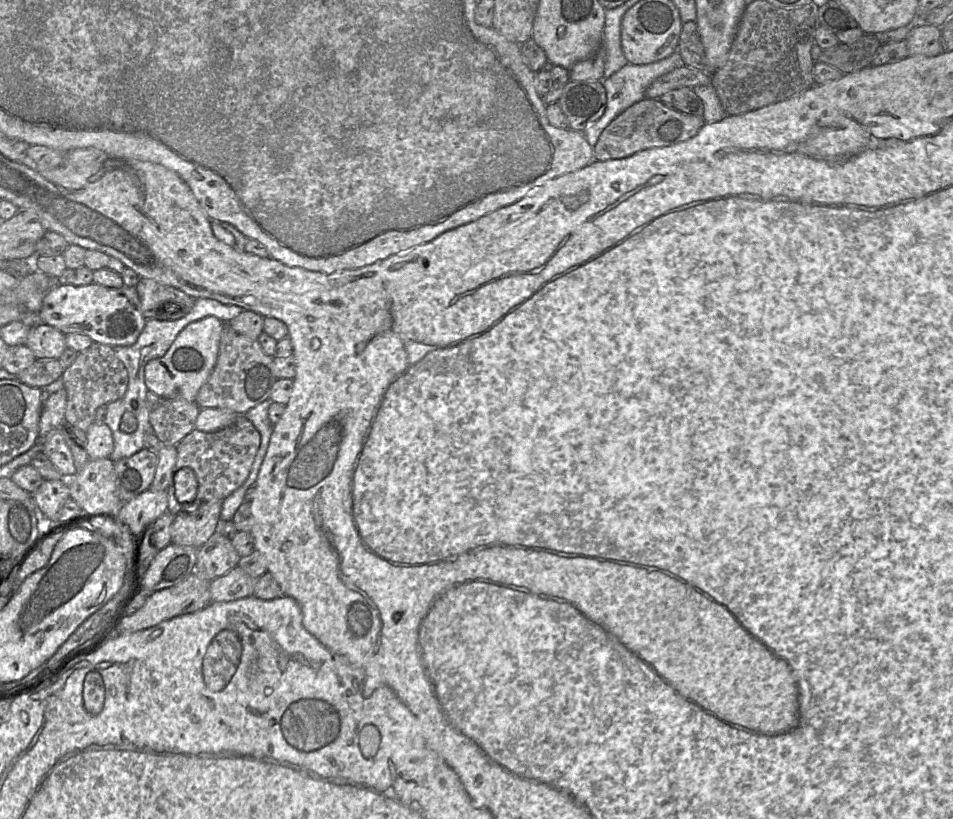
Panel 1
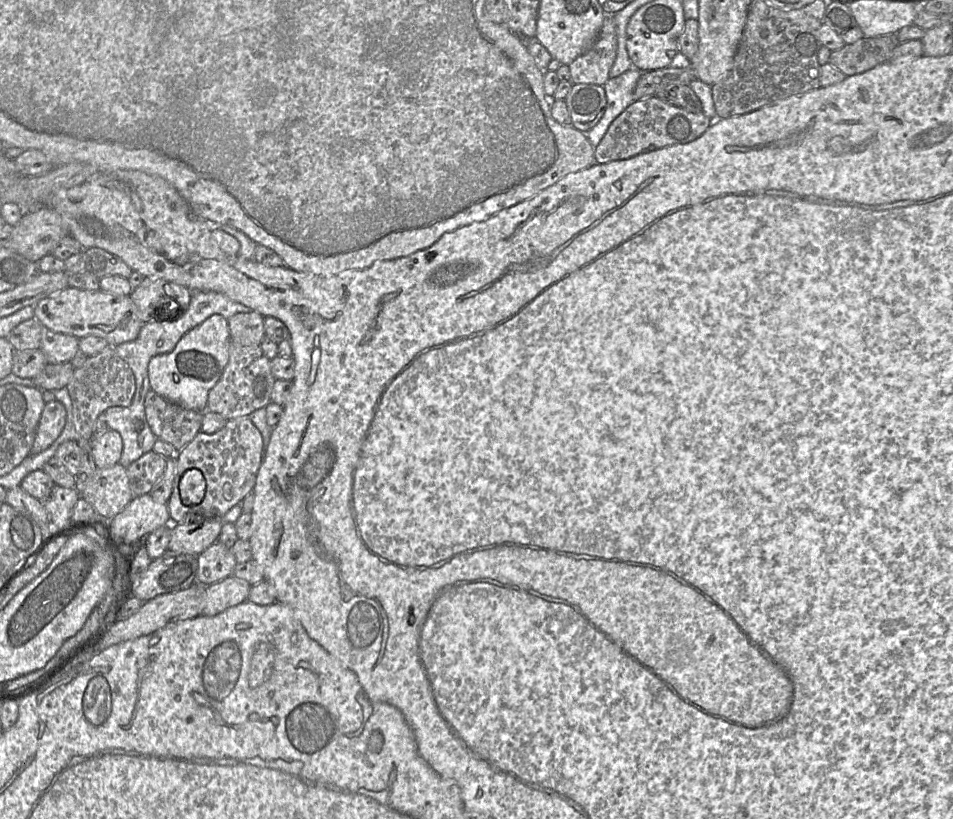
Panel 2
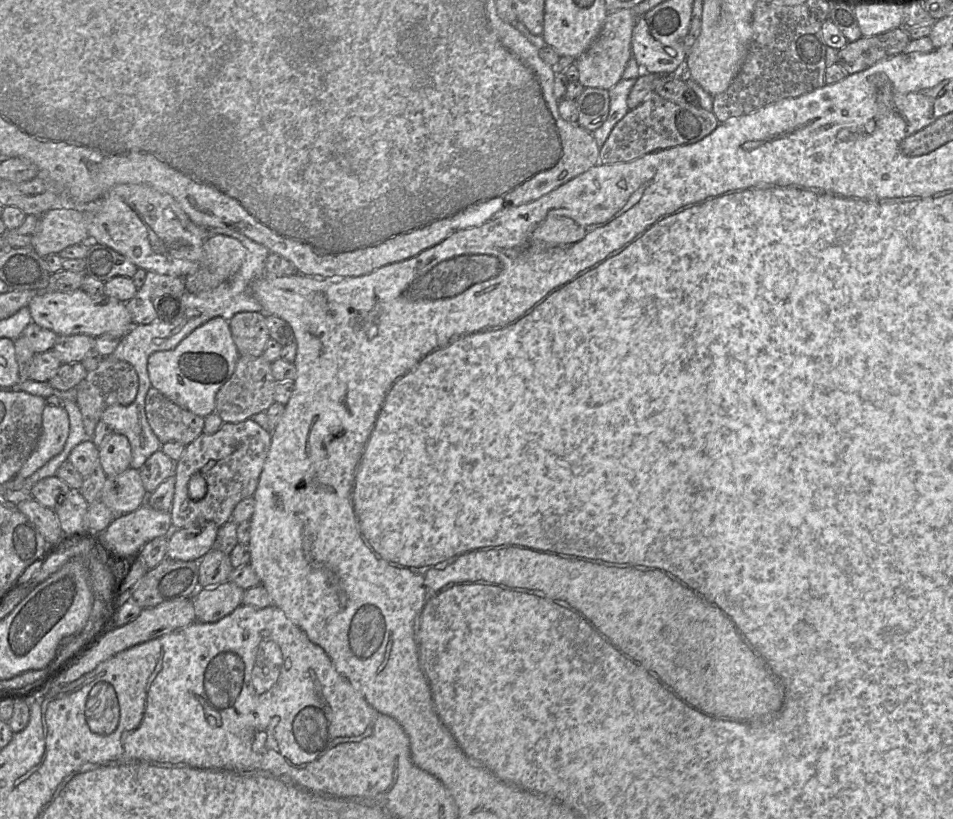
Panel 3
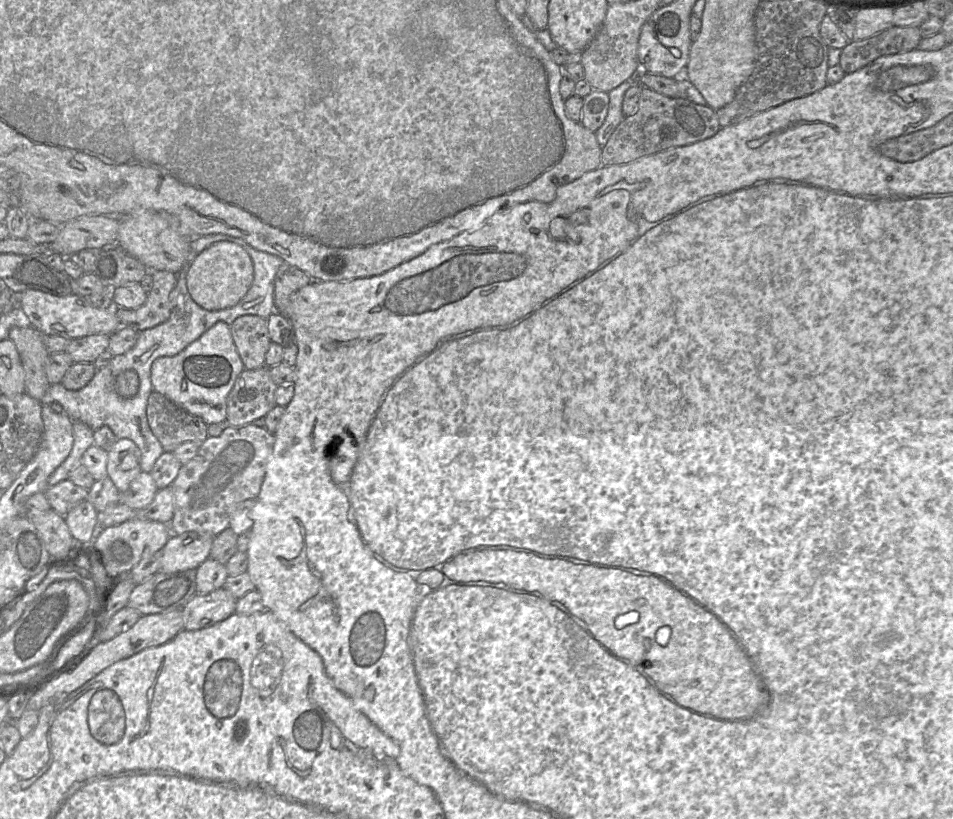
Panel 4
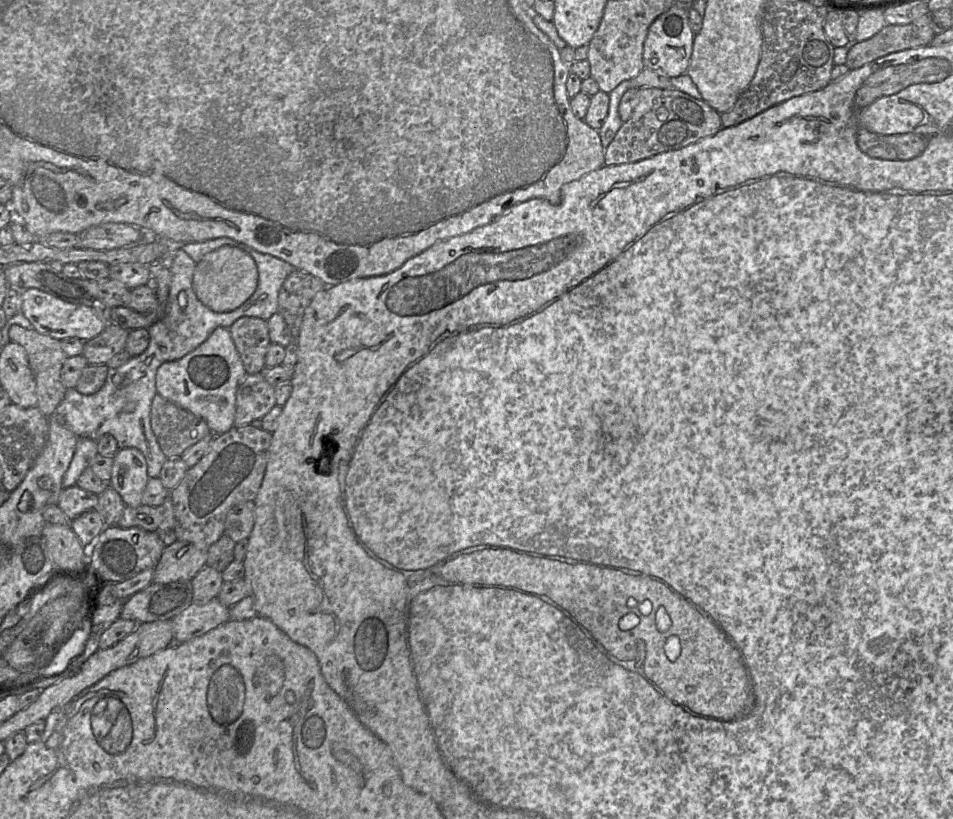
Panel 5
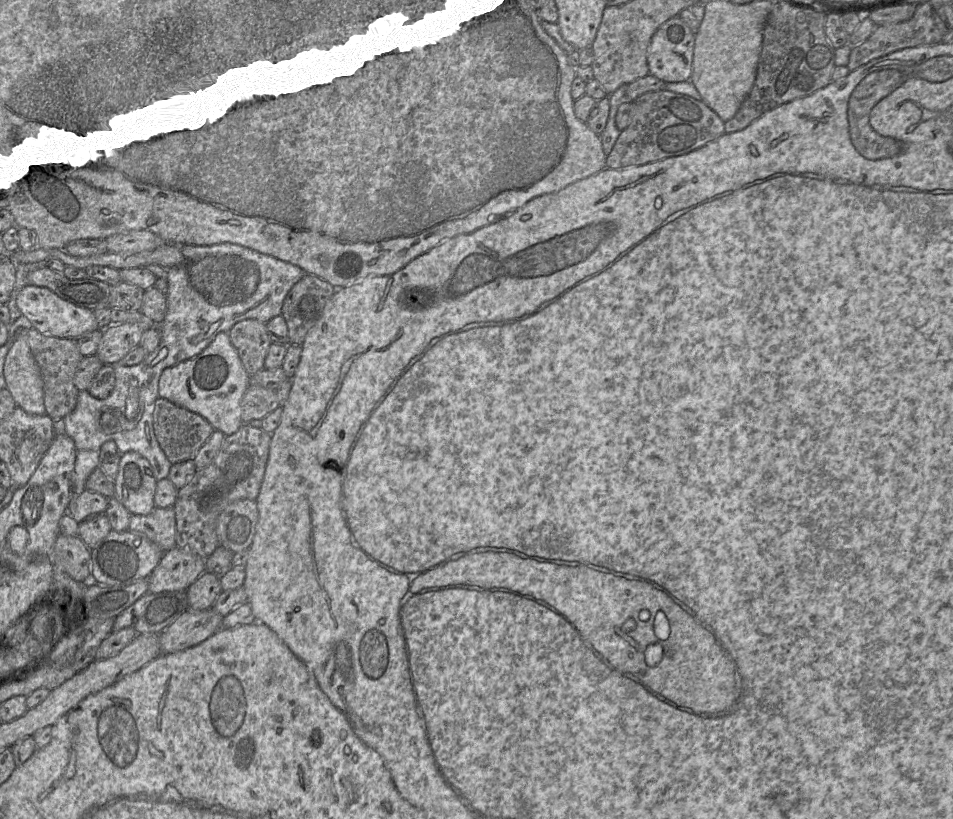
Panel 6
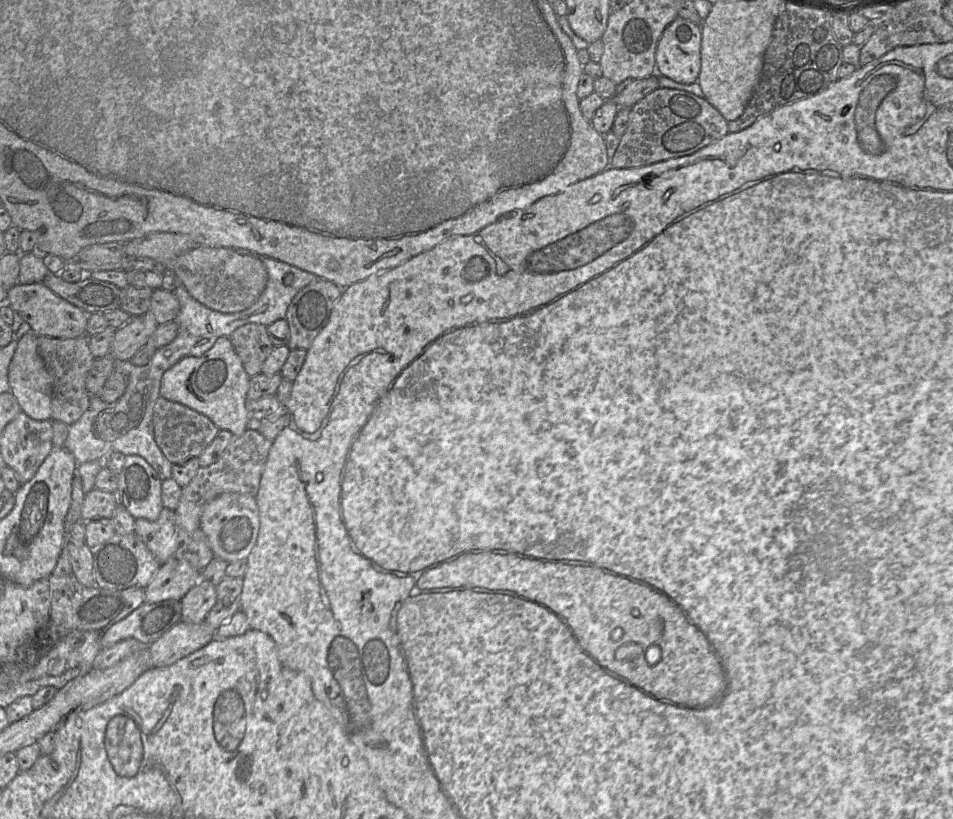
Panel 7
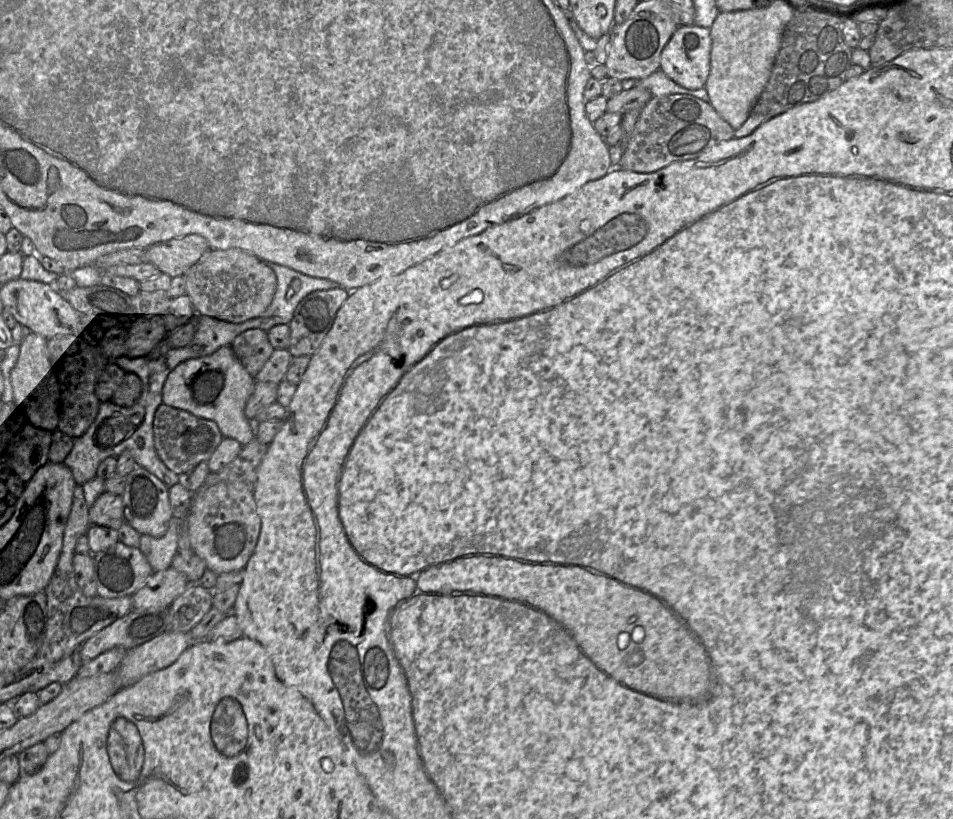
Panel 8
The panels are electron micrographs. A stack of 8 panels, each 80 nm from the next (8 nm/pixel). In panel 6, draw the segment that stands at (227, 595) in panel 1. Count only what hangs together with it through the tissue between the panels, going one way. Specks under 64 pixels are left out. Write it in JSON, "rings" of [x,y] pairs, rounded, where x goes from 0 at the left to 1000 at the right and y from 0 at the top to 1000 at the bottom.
{"rings":[[[196,744],[168,775],[169,799],[185,797],[206,789],[233,766],[234,753],[225,744]]]}

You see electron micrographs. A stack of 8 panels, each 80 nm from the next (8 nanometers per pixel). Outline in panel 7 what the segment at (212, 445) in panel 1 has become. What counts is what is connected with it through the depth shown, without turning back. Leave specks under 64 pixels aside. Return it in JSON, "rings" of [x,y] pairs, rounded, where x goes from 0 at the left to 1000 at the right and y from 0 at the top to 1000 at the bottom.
{"rings":[[[259,524],[253,532],[244,532],[243,538],[226,565],[209,571],[200,589],[191,596],[190,608],[184,623],[186,668],[183,680],[196,685],[208,697],[212,697],[219,689],[225,676],[210,637],[215,617],[230,604],[240,601],[268,607],[284,542],[285,540],[273,526]]]}

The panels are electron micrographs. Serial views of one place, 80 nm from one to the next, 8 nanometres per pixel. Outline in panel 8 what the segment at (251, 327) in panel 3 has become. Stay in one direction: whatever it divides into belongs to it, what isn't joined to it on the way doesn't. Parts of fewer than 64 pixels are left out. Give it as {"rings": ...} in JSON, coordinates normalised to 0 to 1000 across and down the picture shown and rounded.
{"rings":[[[265,400],[247,411],[242,425],[263,460],[268,460],[288,429],[280,405]]]}

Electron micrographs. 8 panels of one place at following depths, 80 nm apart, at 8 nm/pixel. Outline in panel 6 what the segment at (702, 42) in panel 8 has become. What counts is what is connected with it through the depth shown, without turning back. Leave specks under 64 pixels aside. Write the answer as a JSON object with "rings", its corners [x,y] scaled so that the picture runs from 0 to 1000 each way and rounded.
{"rings":[[[709,18],[685,42],[680,61],[681,90],[698,101],[724,98],[730,40]]]}

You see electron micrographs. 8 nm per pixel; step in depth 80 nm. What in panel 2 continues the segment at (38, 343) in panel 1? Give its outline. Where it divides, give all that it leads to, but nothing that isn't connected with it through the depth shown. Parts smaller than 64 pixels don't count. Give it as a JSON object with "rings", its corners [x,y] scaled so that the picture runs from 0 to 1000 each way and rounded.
{"rings":[[[48,402],[45,405],[41,426],[45,430],[49,443],[73,442],[83,429],[83,414]]]}

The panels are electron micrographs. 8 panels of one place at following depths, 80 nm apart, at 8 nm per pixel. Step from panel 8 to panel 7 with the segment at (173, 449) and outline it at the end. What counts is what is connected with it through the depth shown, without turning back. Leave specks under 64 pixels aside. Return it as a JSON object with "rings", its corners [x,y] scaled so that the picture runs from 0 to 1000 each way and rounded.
{"rings":[[[169,484],[162,496],[161,523],[164,542],[182,568],[193,565],[200,559],[208,559],[231,525],[215,507]]]}

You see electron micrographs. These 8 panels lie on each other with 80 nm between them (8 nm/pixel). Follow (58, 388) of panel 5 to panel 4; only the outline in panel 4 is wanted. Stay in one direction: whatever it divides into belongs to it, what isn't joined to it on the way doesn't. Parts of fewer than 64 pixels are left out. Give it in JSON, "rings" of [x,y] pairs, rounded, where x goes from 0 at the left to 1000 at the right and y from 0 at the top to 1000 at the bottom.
{"rings":[[[14,399],[9,404],[9,414],[17,422],[25,451],[26,480],[40,490],[44,488],[52,470],[48,460],[52,432],[46,410],[36,399]]]}

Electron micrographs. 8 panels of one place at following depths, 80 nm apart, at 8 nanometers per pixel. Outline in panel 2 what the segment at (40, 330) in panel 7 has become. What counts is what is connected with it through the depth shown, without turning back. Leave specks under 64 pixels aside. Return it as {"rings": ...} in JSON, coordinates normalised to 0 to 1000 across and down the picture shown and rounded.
{"rings":[[[73,349],[41,366],[36,374],[35,387],[57,405],[82,414],[92,409],[103,410],[109,413],[115,422],[142,415],[150,398],[136,360],[86,354]]]}

